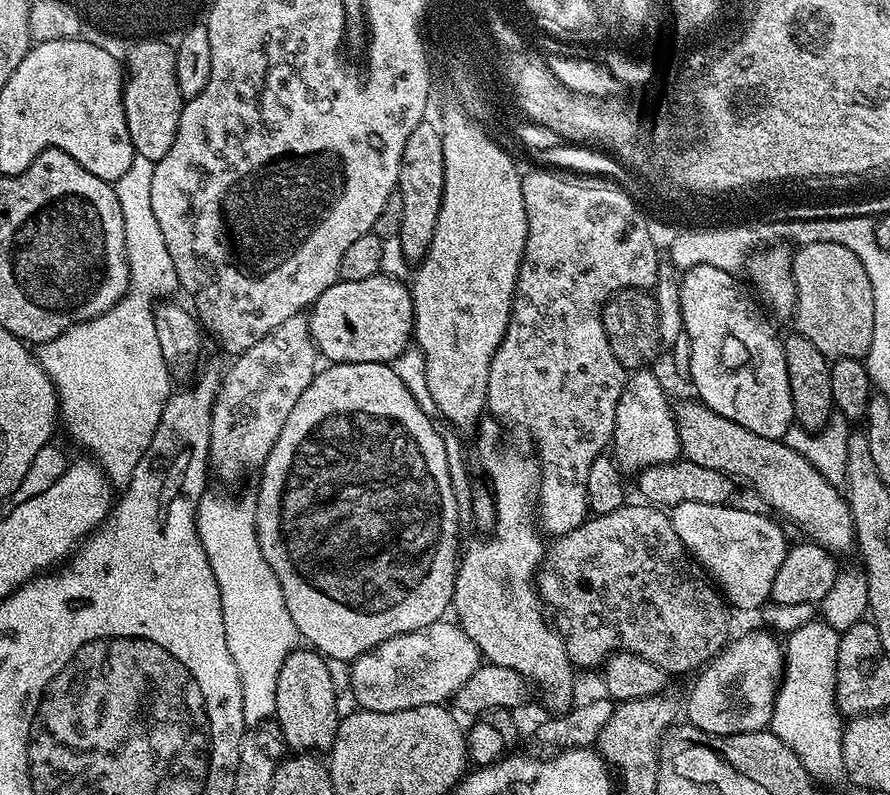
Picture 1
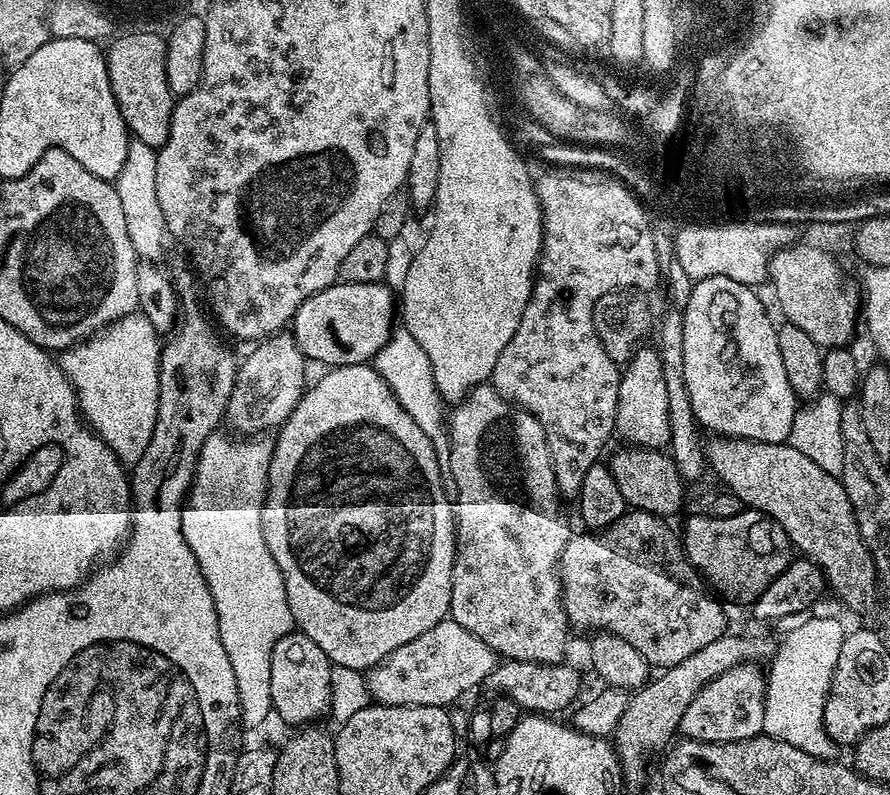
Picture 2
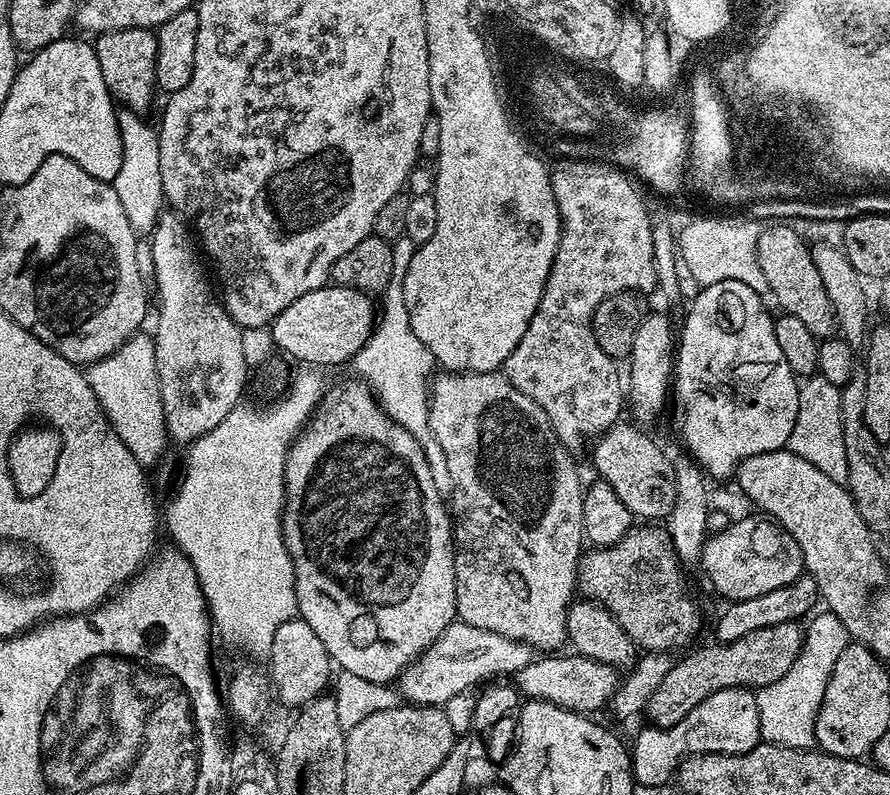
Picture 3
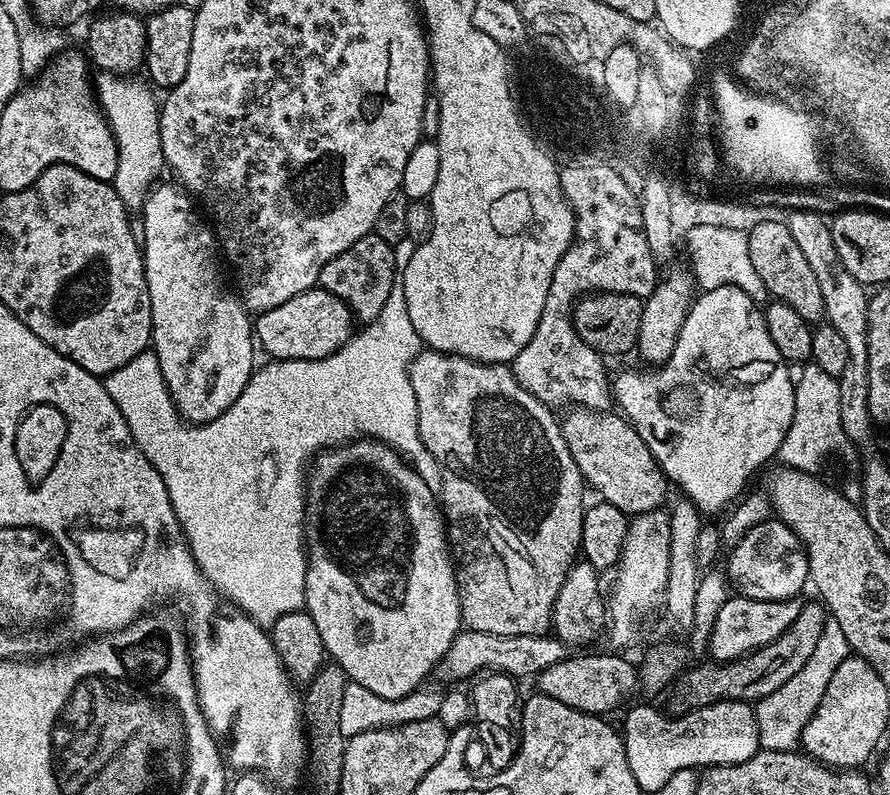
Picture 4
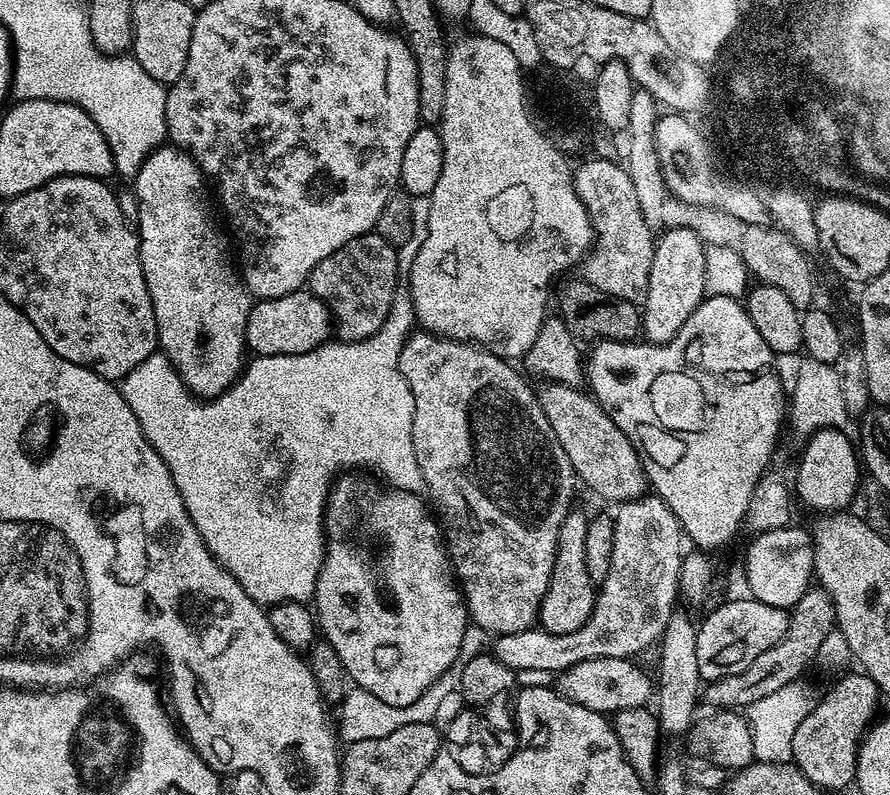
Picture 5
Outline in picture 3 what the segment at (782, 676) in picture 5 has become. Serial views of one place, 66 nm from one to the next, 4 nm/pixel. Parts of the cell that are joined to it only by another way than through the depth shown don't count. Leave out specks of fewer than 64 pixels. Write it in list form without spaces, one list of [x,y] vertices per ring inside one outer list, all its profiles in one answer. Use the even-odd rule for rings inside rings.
[[[791,620],[778,626],[754,630],[729,644],[711,642],[712,644],[698,649],[697,652],[689,651],[684,654],[689,656],[677,659],[673,663],[670,674],[666,674],[662,686],[654,690],[654,696],[650,698],[646,709],[646,716],[652,719],[649,721],[655,727],[669,728],[682,722],[682,718],[686,718],[686,714],[690,714],[694,706],[706,702],[706,698],[710,698],[710,694],[718,694],[718,690],[727,688],[759,690],[778,682],[778,678],[782,678],[782,674],[786,674],[786,670],[794,666],[804,645],[804,630],[803,623]]]

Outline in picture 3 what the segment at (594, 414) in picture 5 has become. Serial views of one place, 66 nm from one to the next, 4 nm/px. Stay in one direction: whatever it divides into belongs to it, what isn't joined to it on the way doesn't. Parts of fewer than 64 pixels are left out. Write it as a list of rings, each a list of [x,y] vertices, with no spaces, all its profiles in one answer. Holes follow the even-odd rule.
[[[632,422],[624,423],[616,423],[591,445],[595,475],[610,482],[611,489],[618,494],[618,499],[626,505],[626,510],[632,512],[633,517],[640,519],[641,516],[644,522],[667,521],[670,510],[674,510],[676,497],[673,461],[668,460],[667,454],[644,433],[647,431],[643,427]]]

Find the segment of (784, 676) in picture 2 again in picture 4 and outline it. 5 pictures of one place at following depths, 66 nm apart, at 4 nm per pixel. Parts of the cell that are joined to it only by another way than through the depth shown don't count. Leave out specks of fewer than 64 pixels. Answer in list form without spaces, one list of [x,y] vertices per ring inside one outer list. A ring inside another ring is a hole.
[[[831,618],[822,626],[822,638],[814,645],[814,654],[806,661],[806,666],[790,678],[790,682],[778,686],[774,694],[766,694],[766,698],[755,701],[756,721],[758,722],[758,734],[760,735],[761,749],[769,752],[790,752],[801,747],[800,739],[806,722],[818,710],[822,702],[822,694],[826,694],[826,685],[842,662],[850,655],[850,649],[846,642],[846,634],[842,634],[842,626]]]

